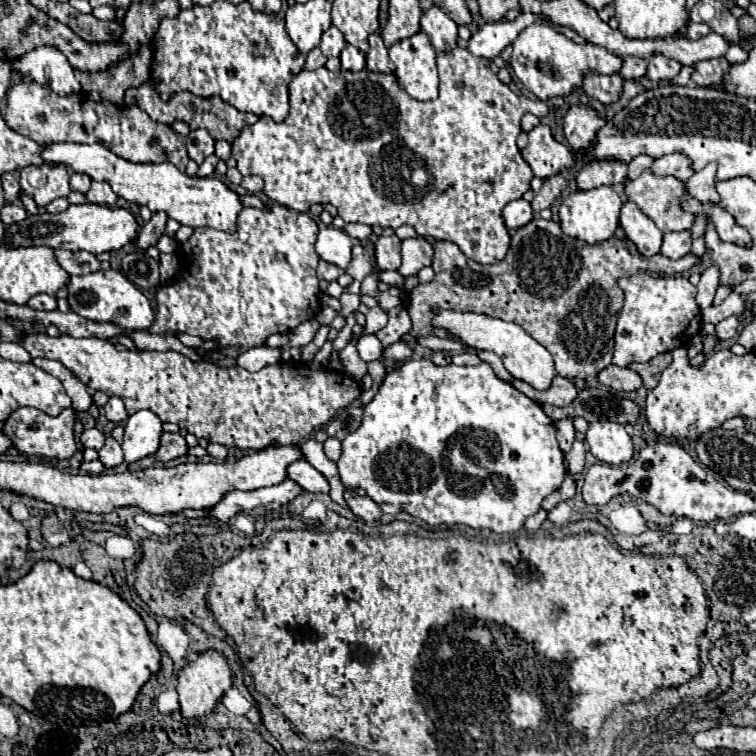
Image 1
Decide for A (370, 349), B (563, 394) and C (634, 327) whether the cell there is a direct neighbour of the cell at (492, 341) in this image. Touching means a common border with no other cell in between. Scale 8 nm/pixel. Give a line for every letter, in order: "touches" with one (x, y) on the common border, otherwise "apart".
A: apart
B: touches (533, 386)
C: apart

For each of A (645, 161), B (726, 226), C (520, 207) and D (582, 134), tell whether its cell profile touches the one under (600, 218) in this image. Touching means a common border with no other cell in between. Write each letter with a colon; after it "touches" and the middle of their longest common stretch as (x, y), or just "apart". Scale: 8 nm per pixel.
A: apart
B: apart
C: apart
D: apart

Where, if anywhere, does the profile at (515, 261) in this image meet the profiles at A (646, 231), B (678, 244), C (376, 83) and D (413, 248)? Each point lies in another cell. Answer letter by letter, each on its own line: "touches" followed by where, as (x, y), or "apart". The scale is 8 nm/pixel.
A: touches (638, 249)
B: touches (672, 258)
C: touches (472, 258)
D: touches (433, 253)

